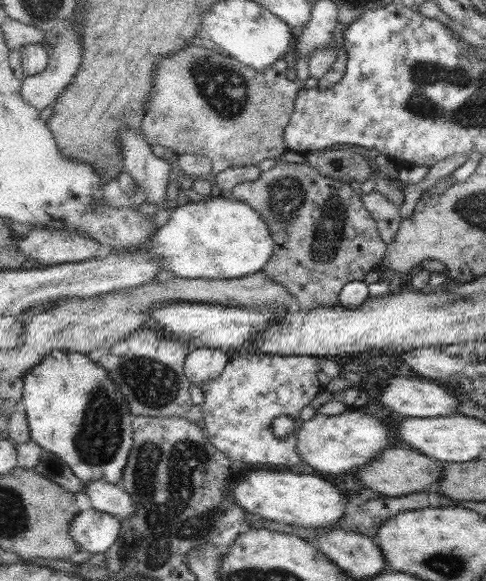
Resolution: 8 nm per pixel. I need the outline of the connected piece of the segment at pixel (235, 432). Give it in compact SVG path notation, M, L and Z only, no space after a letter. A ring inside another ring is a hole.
M241 351L230 354L226 368L217 379L205 382L201 387L204 394L202 426L210 442L233 461L237 468L263 468L276 465L293 467L304 463L302 455L298 452L298 435L304 421L301 417L303 407L307 407L315 395L324 388L317 379L321 371L321 359L313 356L279 356ZM279 415L288 415L295 421L295 430L284 437L273 433L273 419Z

